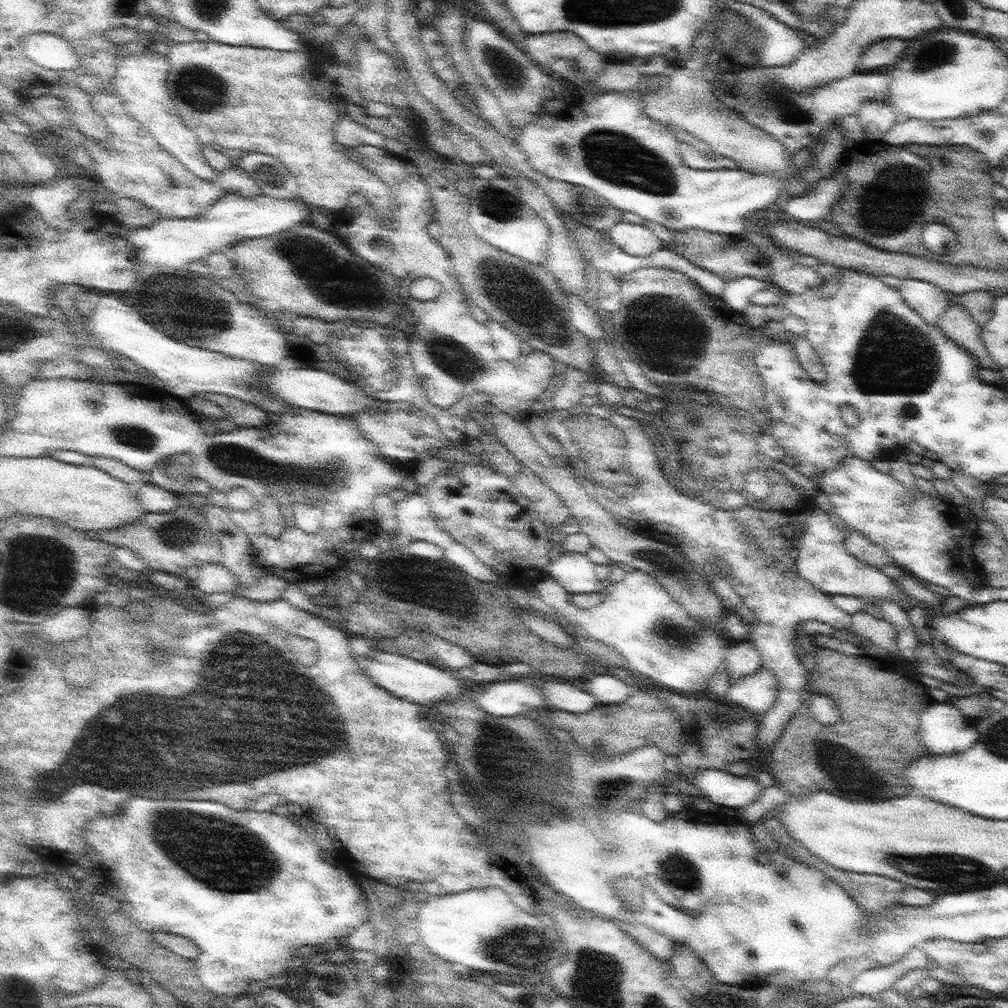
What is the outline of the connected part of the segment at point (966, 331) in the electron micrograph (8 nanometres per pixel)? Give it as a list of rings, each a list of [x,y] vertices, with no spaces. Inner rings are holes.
[[[955,299],[944,312],[939,327],[948,338],[954,339],[954,342],[976,356],[982,368],[998,370],[998,365],[994,362],[982,340],[981,326]]]

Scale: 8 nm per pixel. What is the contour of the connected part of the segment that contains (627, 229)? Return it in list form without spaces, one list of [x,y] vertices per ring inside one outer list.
[[[618,222],[610,229],[609,235],[612,242],[624,252],[641,257],[655,253],[666,246],[650,228],[632,222]]]

